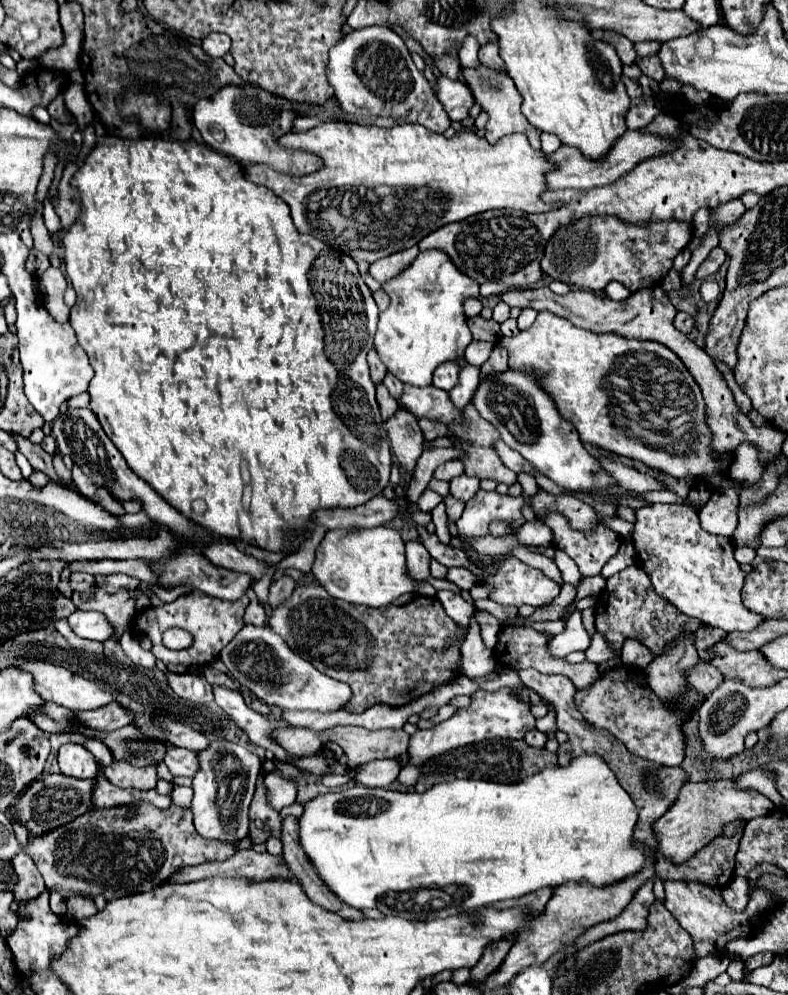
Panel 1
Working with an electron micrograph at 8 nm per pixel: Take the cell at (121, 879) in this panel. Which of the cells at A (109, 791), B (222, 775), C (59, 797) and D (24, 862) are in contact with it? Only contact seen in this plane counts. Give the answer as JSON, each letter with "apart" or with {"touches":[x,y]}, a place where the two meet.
{"A":{"touches":[134,804]},"B":{"touches":[206,837]},"C":{"touches":[62,825]},"D":{"touches":[36,866]}}

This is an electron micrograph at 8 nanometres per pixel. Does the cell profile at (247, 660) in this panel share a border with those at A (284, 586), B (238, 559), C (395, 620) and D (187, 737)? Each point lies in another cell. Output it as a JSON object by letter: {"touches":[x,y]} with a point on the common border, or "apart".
{"A":"apart","B":"apart","C":{"touches":[311,664]},"D":"apart"}

